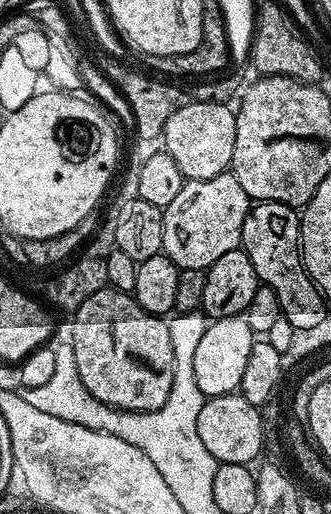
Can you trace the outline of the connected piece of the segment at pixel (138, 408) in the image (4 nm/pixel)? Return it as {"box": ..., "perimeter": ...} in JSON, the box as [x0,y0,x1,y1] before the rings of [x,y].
{"box":[70,287,174,412],"perimeter":[[[114,287],[98,290],[86,298],[74,313],[70,343],[74,350],[74,362],[78,366],[78,378],[98,402],[124,412],[153,412],[170,398],[170,386],[174,386],[174,345],[170,342],[168,320],[156,316],[136,301],[135,295],[120,292]]]}

